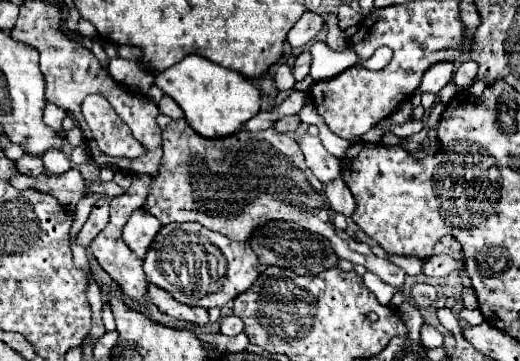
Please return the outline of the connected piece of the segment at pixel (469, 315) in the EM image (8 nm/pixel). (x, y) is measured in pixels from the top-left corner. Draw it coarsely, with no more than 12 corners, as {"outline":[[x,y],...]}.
{"outline":[[463,308],[460,317],[471,326],[485,321],[479,308],[475,310]]}

